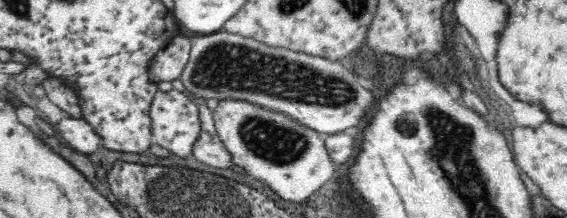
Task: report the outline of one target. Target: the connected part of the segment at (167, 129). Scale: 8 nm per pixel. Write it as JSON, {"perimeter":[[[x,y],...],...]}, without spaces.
{"perimeter":[[[171,89],[168,92],[157,91],[150,106],[152,122],[152,142],[168,148],[174,154],[189,158],[192,144],[200,131],[198,105],[190,100],[190,96]]]}

